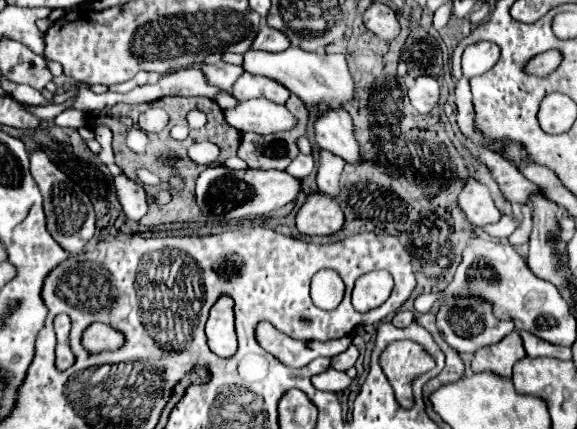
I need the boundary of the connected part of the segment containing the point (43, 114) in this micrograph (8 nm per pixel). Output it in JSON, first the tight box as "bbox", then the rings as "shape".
{"bbox":[26,97,74,121],"shape":[[[71,97],[63,104],[48,104],[45,106],[27,105],[26,108],[41,120],[53,121],[65,109],[72,107],[74,97]]]}

